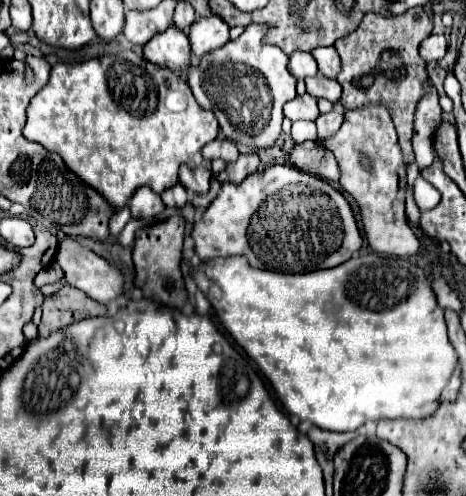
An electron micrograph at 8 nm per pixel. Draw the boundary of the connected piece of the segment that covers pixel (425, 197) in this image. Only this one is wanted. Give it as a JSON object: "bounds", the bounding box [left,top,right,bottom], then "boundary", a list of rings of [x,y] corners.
{"bounds":[413,176,441,212],"boundary":[[[423,176],[417,178],[417,182],[415,182],[415,192],[413,192],[413,194],[415,194],[415,204],[419,206],[421,212],[427,212],[427,210],[435,208],[435,206],[439,204],[439,200],[441,200],[439,190],[435,190]]]}

